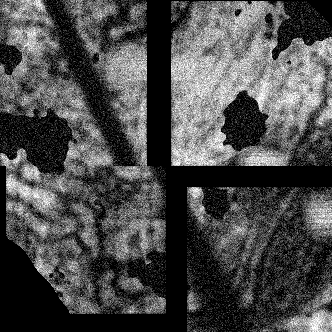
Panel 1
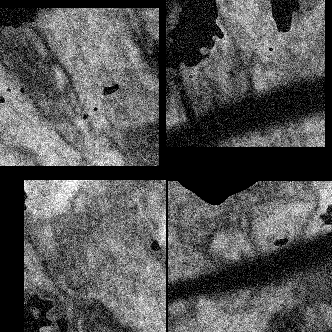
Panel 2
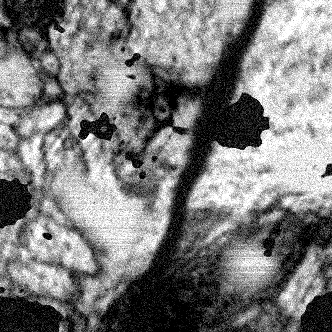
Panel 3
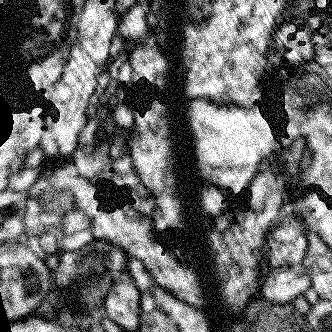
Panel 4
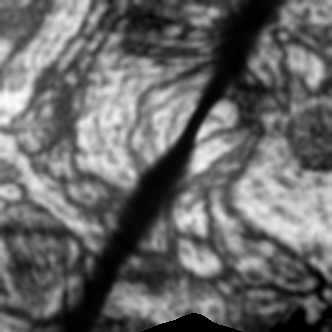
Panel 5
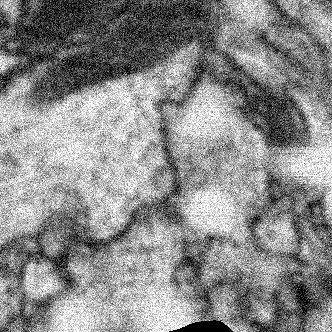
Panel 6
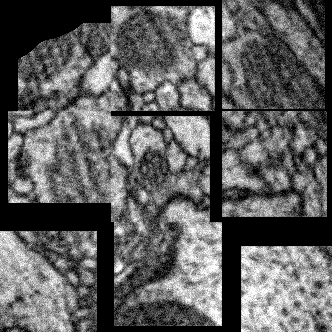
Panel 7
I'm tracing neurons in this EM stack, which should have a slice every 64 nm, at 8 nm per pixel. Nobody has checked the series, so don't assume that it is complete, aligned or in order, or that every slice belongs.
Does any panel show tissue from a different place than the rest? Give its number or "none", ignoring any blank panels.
7

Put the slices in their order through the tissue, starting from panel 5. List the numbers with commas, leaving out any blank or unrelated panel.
5, 4, 2, 6, 1, 3

